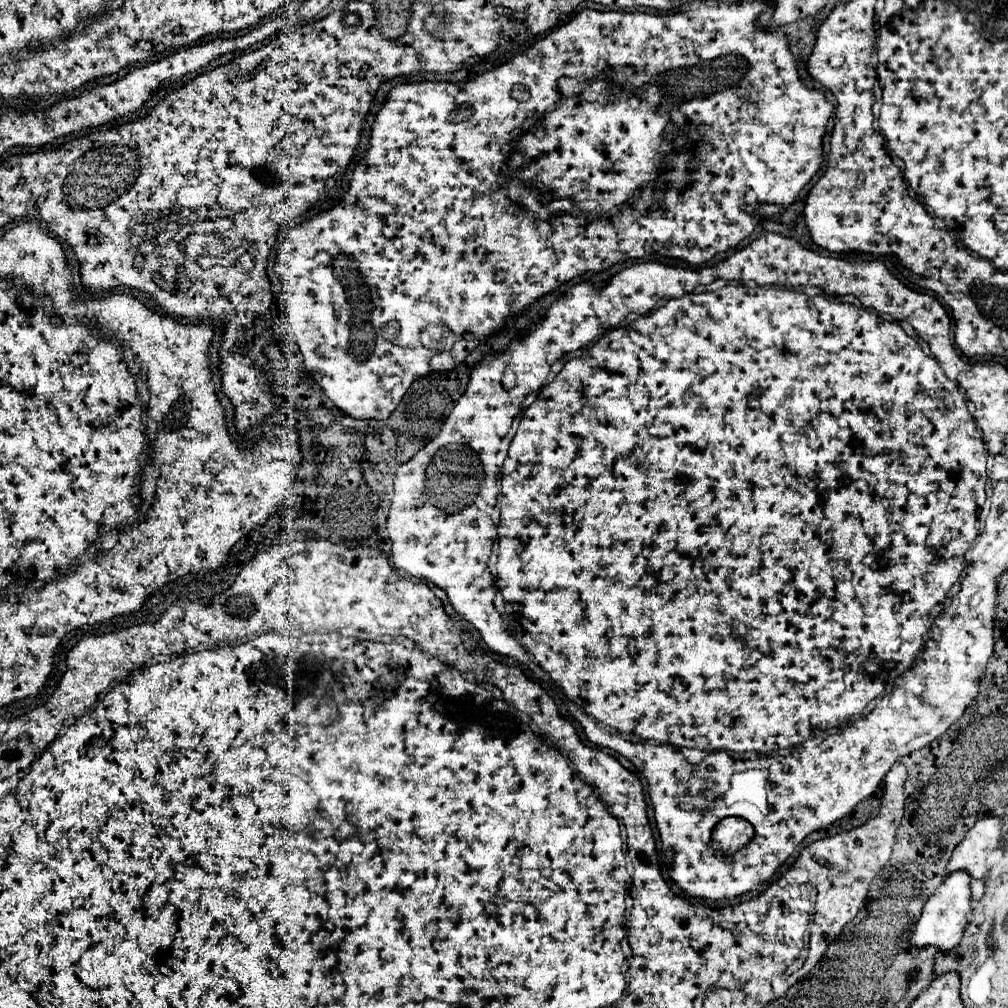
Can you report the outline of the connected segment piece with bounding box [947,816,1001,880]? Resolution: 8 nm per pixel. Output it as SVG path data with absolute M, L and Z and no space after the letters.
M987 816L965 834L963 842L955 846L953 856L947 864L947 872L963 870L971 876L971 880L979 880L985 876L985 860L993 848L997 848L1001 836L1001 818Z

